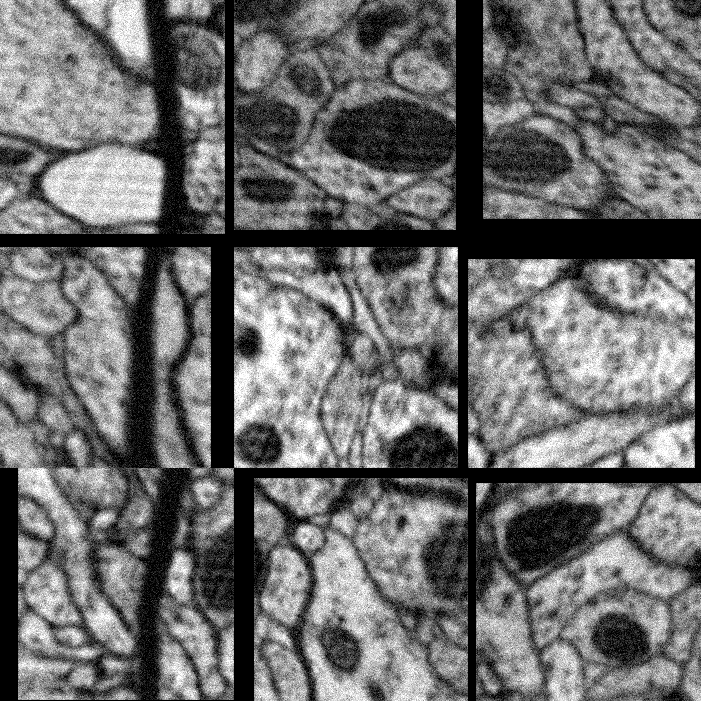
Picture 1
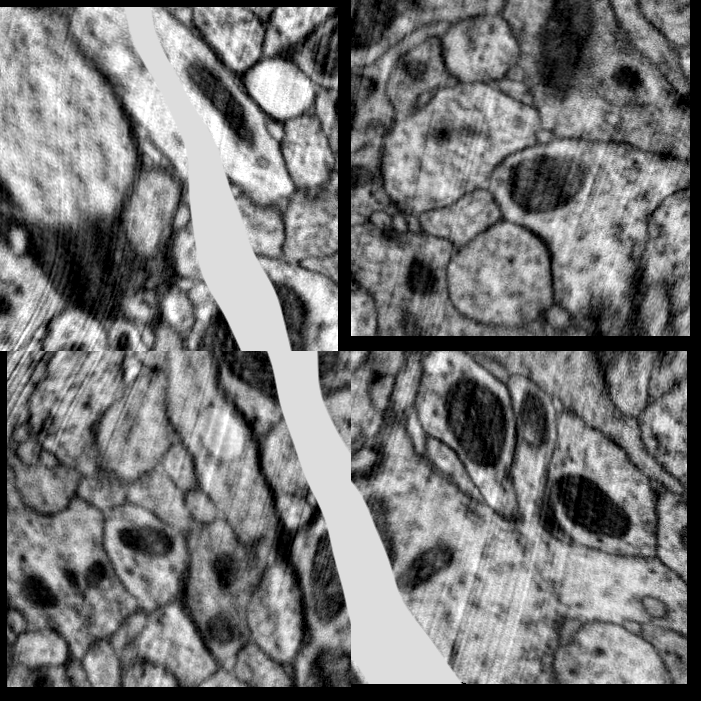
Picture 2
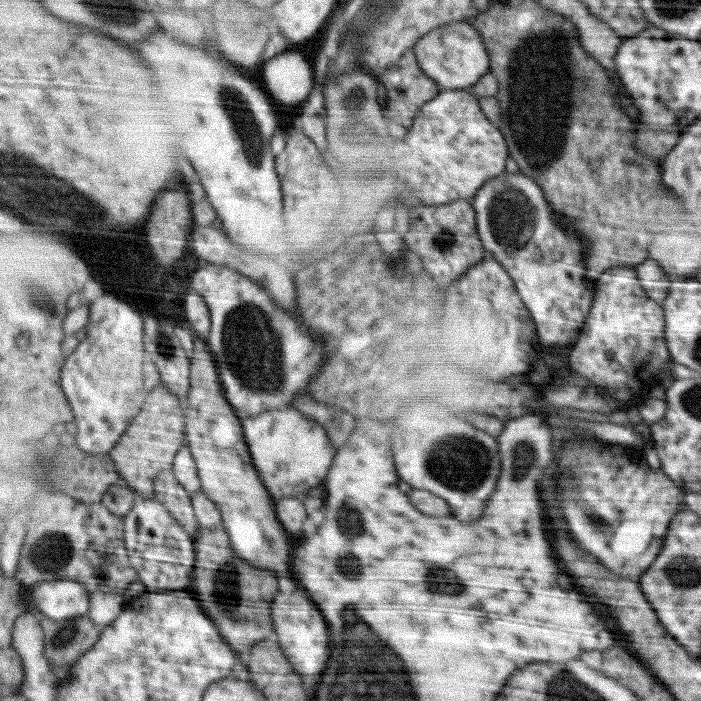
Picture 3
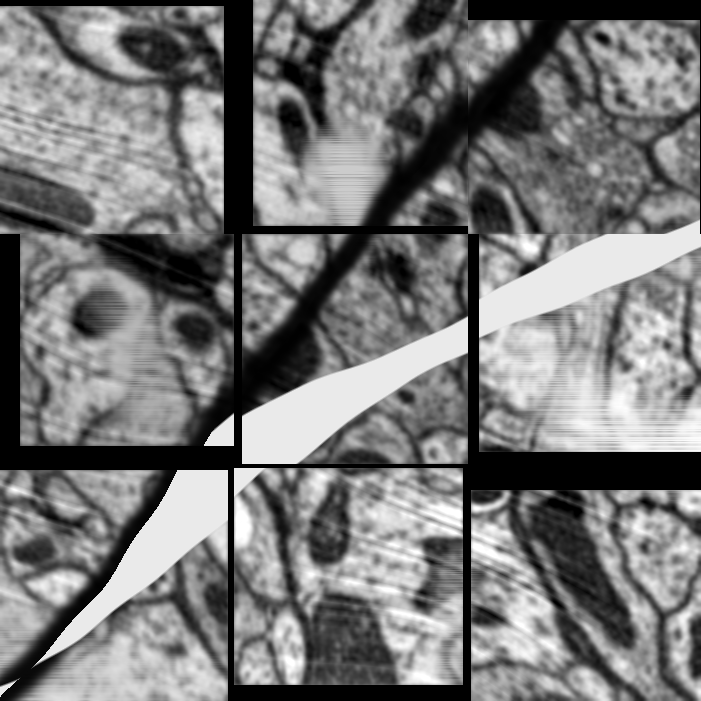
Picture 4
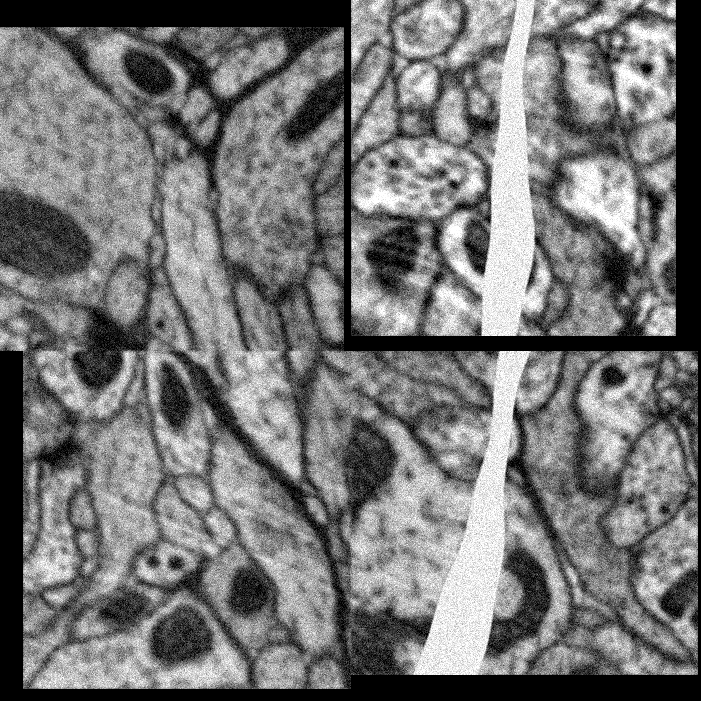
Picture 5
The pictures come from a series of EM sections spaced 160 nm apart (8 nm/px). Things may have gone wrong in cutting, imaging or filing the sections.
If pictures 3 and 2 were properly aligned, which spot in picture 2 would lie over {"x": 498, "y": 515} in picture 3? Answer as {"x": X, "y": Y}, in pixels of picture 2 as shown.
{"x": 516, "y": 485}

